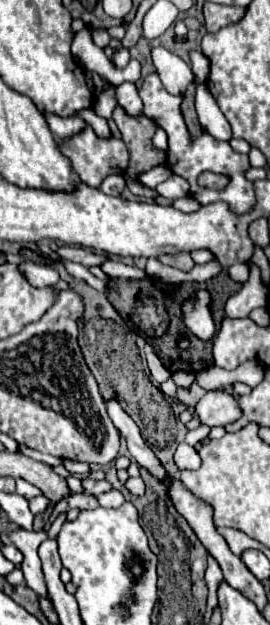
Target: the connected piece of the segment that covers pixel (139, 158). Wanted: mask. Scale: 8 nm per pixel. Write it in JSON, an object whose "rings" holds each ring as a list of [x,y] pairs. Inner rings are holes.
{"rings":[[[116,104],[114,112],[112,112],[112,120],[116,122],[116,126],[122,134],[124,144],[128,146],[130,166],[126,172],[132,178],[138,178],[140,172],[146,172],[146,170],[162,164],[164,152],[152,150],[152,144],[150,144],[150,138],[158,128],[152,120],[148,120],[146,116],[130,116],[120,104]]]}

